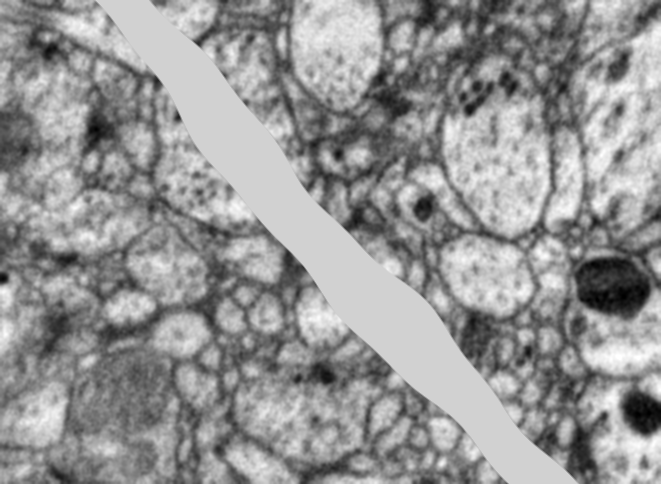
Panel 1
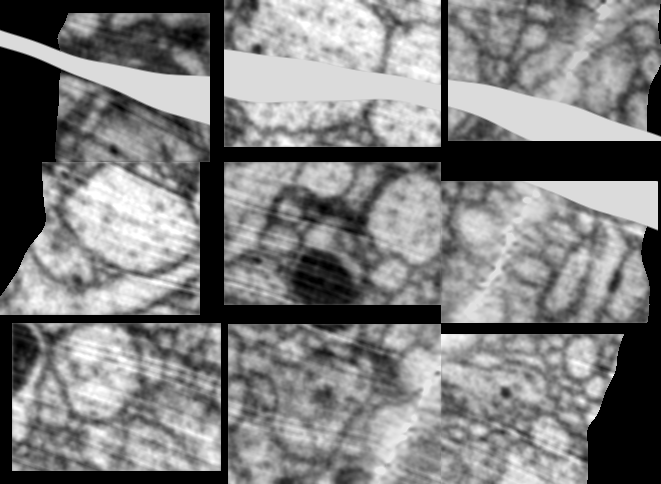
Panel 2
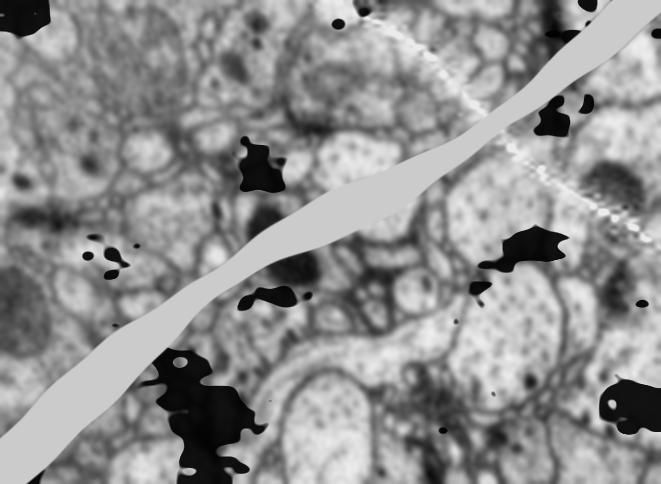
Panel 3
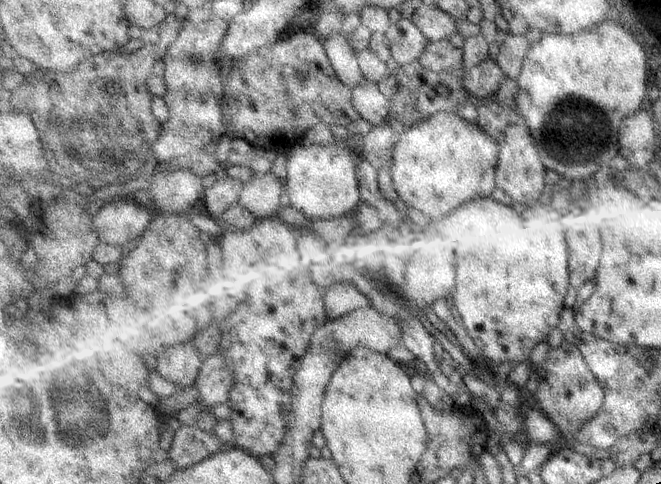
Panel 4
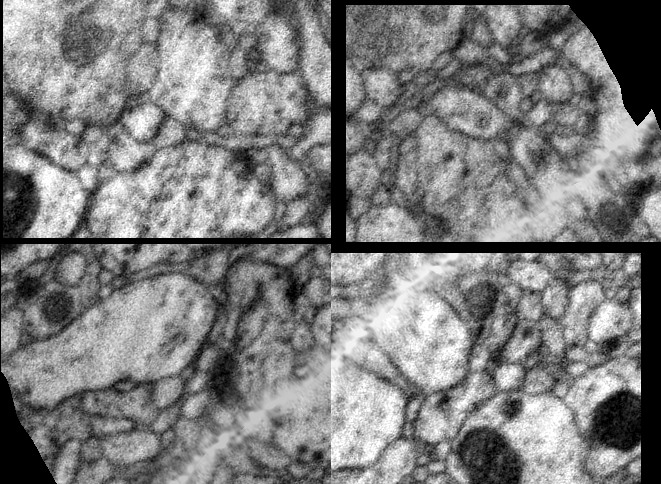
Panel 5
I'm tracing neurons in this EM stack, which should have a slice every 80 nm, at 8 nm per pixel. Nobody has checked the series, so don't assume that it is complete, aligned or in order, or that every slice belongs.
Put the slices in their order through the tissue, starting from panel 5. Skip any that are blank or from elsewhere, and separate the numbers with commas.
5, 1, 4, 3, 2

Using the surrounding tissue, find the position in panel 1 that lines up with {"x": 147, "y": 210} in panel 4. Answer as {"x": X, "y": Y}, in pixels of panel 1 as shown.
{"x": 164, "y": 320}

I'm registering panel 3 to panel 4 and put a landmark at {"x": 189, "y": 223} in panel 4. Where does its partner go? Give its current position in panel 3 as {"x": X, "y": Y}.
{"x": 208, "y": 176}

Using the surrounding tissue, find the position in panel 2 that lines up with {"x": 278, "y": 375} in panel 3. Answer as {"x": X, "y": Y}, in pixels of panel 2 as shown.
{"x": 181, "y": 279}

